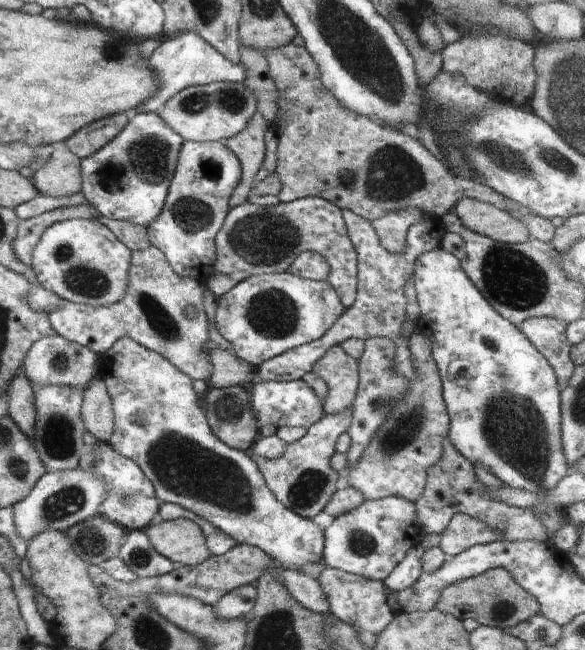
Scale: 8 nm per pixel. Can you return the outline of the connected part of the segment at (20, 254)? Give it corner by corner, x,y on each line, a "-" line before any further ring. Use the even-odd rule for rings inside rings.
89,203
78,204
78,206
72,204
72,206
56,208
56,210
40,214
40,216
19,221
16,238
12,242
16,258
20,262
31,266
34,247
37,245
42,234
44,234
44,230
52,226
52,224
73,218
96,219
101,223
106,222
106,217
100,215

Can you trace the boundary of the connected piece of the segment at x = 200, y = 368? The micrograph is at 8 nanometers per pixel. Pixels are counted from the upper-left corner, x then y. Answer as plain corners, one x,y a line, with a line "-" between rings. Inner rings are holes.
150,246
150,248
138,250
138,252
131,251
130,268
128,268
128,288
126,288
126,294
124,294
124,298
120,302
94,308
66,301
56,311
49,313
49,321
58,335
65,337
70,342
85,346
99,355
108,352
118,340
130,338
134,342
142,344
144,348
150,348
150,350
162,354
164,358
167,358
176,368
179,368
191,379
204,380
204,382
208,383
213,371
209,353
209,347
213,342
209,338
209,322
204,312
203,299
206,288
206,283
200,284
198,280
194,280
190,276
182,278
182,276
174,274
162,251
155,246
-
190,306
194,306
196,316
186,316
186,310

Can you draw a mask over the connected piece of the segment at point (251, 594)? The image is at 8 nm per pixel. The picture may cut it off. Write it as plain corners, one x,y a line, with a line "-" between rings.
256,583
246,584
240,588
234,588
213,604
214,612
226,620
236,620
236,618
249,618
253,613
254,602
256,602

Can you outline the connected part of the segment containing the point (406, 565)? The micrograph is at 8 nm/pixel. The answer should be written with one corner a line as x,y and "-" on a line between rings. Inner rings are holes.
420,542
406,552
404,560
384,580
388,592
402,592
418,582
423,571
420,558
424,551
424,546

